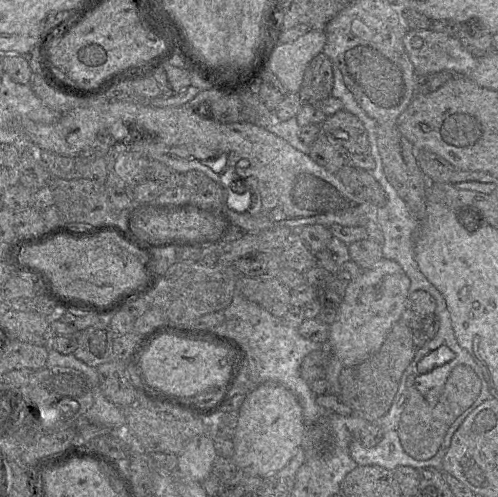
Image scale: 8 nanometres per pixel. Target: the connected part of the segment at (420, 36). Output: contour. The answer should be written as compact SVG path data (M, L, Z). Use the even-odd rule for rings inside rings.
M432 29L409 30L403 40L404 47L418 76L441 71L456 75L469 75L477 66L478 58L467 51L457 37Z

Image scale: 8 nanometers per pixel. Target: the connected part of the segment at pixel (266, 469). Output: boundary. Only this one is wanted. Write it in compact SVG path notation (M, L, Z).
M275 382L254 386L238 411L232 460L239 471L267 477L289 463L302 446L304 432L302 406L290 390Z

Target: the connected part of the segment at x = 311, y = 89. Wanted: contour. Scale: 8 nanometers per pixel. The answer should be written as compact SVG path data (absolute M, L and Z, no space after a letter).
M321 52L307 65L298 95L303 104L317 103L332 96L333 83L333 63Z

